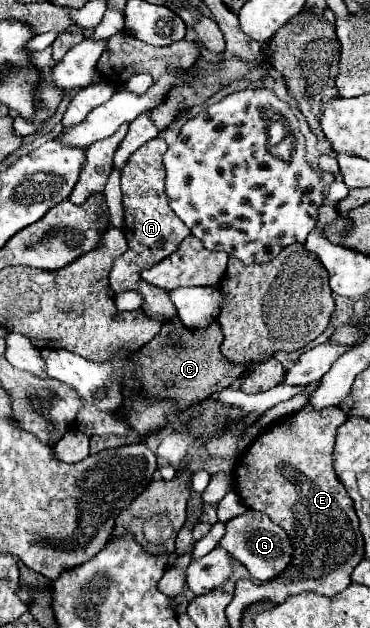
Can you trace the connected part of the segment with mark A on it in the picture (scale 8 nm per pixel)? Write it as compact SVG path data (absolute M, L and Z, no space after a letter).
M156 137L144 143L138 151L134 151L122 169L122 205L124 205L124 217L126 217L122 231L128 239L128 251L114 261L114 267L110 271L112 291L114 293L122 293L122 291L140 293L144 299L142 311L146 313L146 317L156 319L160 323L166 323L168 319L176 317L174 305L166 289L148 285L146 281L142 281L140 273L144 269L154 267L168 255L172 255L178 249L180 241L190 235L190 229L170 209L168 197L164 193L164 177L166 177L164 163L162 163L164 153L166 153L166 141L162 137Z

